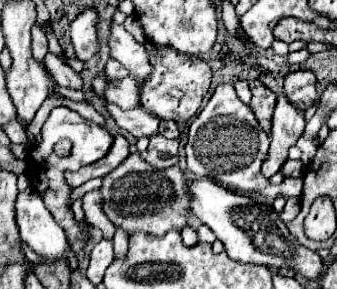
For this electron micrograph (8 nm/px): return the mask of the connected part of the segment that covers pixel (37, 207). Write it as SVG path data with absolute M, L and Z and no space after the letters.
M28 186L24 192L18 192L16 224L22 240L28 242L34 252L42 254L44 258L66 256L66 234L50 216L48 208L42 204L42 198L32 186Z

